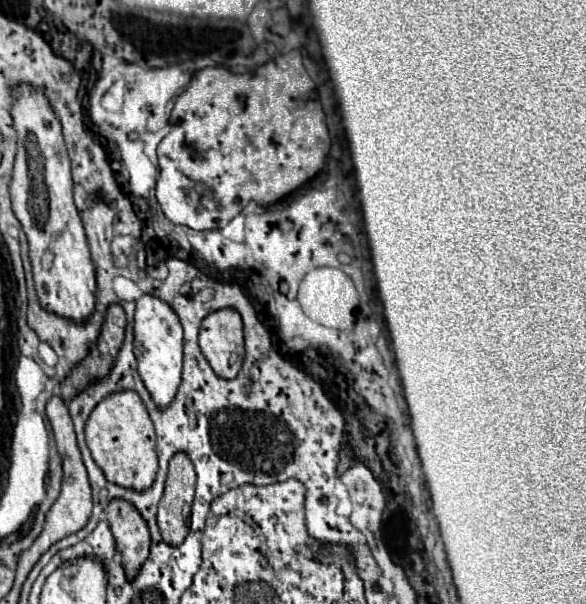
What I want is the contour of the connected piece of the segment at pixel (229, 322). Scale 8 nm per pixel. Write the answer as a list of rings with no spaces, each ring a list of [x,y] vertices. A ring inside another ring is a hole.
[[[232,309],[208,315],[200,327],[200,349],[218,377],[234,379],[244,359],[240,315]]]

